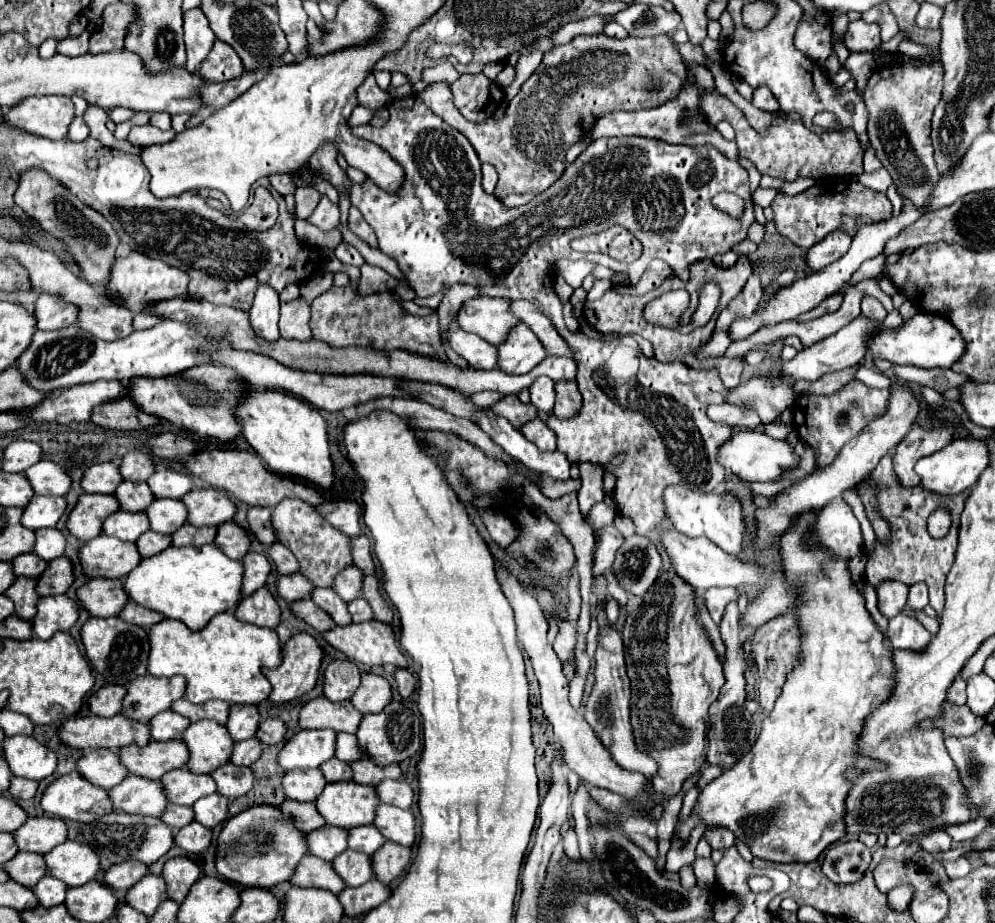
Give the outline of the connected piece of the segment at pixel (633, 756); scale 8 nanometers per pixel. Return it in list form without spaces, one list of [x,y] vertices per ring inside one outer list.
[[[604,628],[600,632],[600,642],[596,648],[596,684],[594,690],[584,706],[584,718],[596,732],[596,736],[602,740],[602,744],[608,748],[612,754],[614,762],[626,770],[638,770],[642,772],[648,780],[656,772],[656,762],[644,754],[638,752],[632,736],[632,726],[630,726],[630,680],[626,674],[626,664],[624,664],[624,648],[622,648],[622,636],[612,628]]]

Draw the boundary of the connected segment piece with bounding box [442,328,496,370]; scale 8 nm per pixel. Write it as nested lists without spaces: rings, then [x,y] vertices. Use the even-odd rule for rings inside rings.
[[[450,328],[446,334],[442,334],[442,338],[458,356],[468,360],[472,368],[480,368],[480,370],[496,368],[496,348],[484,342],[480,336],[468,334],[460,328]]]

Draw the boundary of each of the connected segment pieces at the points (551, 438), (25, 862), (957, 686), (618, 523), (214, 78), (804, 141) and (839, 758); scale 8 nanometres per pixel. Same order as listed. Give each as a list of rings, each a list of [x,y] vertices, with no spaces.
[[[534,418],[532,422],[526,422],[520,428],[520,432],[530,442],[534,442],[540,450],[556,450],[556,434],[540,418]]]
[[[18,852],[4,870],[10,874],[12,880],[20,882],[26,888],[34,888],[36,882],[46,874],[44,856],[32,854],[32,852]]]
[[[958,676],[952,684],[952,688],[948,690],[948,700],[952,704],[966,704],[966,682]]]
[[[622,516],[622,518],[616,517],[614,520],[614,524],[618,528],[618,530],[620,530],[620,533],[624,537],[628,537],[635,533],[634,524],[632,520],[628,517],[624,517],[624,516]]]
[[[216,40],[208,58],[200,64],[200,74],[208,82],[226,82],[244,72],[244,66],[240,58],[236,58],[236,52],[226,42]]]
[[[704,92],[702,96],[702,110],[708,118],[710,126],[726,120],[736,130],[736,144],[744,158],[752,160],[760,174],[768,174],[782,180],[796,180],[800,176],[810,178],[826,178],[826,176],[846,176],[846,174],[860,174],[862,172],[862,146],[856,138],[856,132],[826,132],[826,136],[816,136],[810,132],[802,122],[778,118],[768,136],[760,136],[754,128],[748,126],[746,116],[722,94],[718,92]]]
[[[816,514],[800,516],[788,534],[780,538],[782,568],[792,582],[800,584],[802,590],[802,604],[798,610],[800,628],[804,630],[800,666],[788,674],[782,694],[776,700],[772,714],[764,718],[762,732],[752,750],[740,756],[740,760],[724,774],[714,778],[700,792],[690,816],[686,820],[678,820],[672,838],[680,844],[688,842],[690,832],[698,824],[704,824],[704,828],[716,826],[732,830],[734,836],[742,840],[758,858],[772,862],[814,862],[826,846],[846,834],[842,820],[844,800],[850,790],[850,784],[844,778],[846,768],[876,768],[876,760],[858,758],[856,740],[864,718],[892,692],[892,652],[886,648],[884,636],[868,614],[864,598],[850,578],[848,562],[840,558],[830,562],[824,548],[808,546],[804,540],[814,524],[814,518]]]

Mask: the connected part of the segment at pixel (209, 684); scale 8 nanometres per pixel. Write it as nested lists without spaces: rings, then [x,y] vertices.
[[[232,612],[218,614],[204,630],[188,630],[182,622],[164,618],[150,628],[148,672],[154,676],[180,674],[188,680],[184,698],[192,704],[218,698],[230,704],[260,704],[272,692],[262,668],[276,668],[282,662],[282,644],[270,628],[238,620]]]

